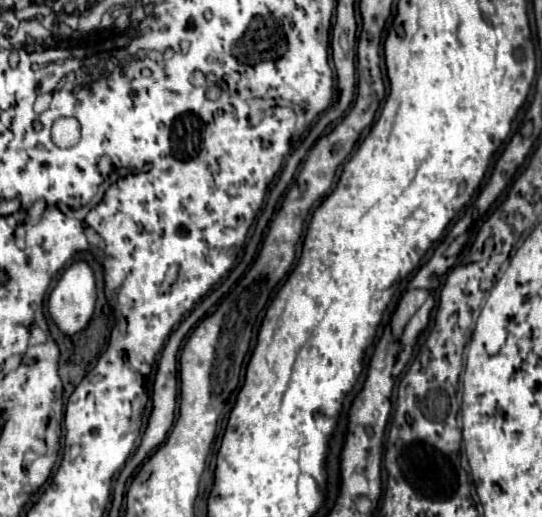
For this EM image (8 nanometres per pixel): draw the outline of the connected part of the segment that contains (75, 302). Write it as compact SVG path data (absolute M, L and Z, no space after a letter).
M87 261L71 263L61 275L49 297L49 313L57 327L69 335L81 331L93 311L97 301L95 273Z

